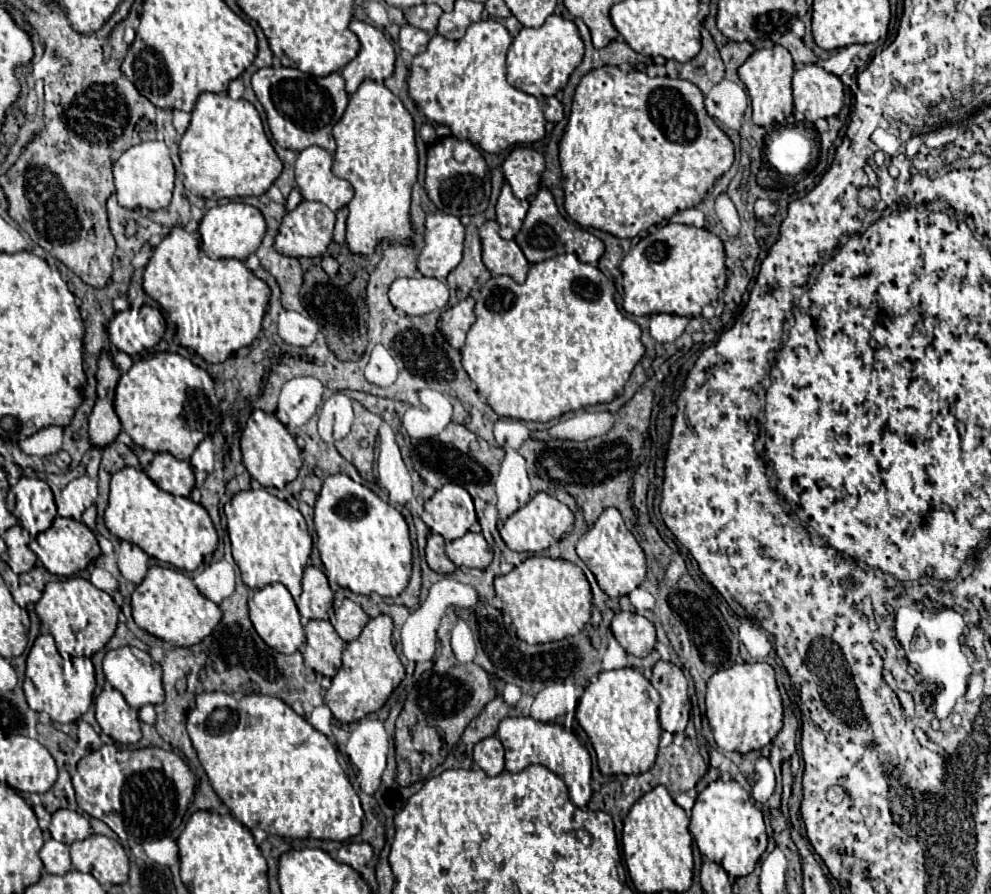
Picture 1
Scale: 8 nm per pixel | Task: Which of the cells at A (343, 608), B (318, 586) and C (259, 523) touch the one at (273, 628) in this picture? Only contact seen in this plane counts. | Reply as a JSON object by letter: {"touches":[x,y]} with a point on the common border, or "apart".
{"A":"apart","B":{"touches":[298,611]},"C":{"touches":[279,583]}}

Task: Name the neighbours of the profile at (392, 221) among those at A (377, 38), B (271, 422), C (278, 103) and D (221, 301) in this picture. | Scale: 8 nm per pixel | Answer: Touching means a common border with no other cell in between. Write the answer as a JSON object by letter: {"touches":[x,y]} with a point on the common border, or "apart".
{"A":{"touches":[363,80]},"B":"apart","C":{"touches":[336,123]},"D":"apart"}

